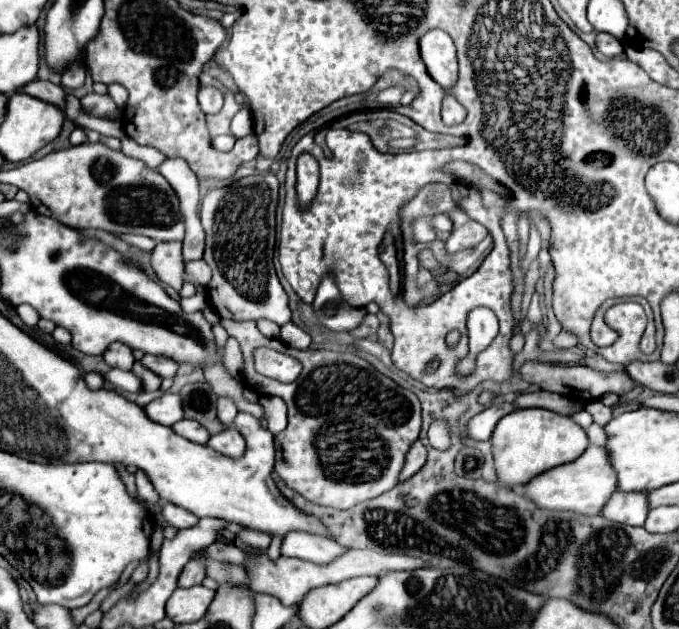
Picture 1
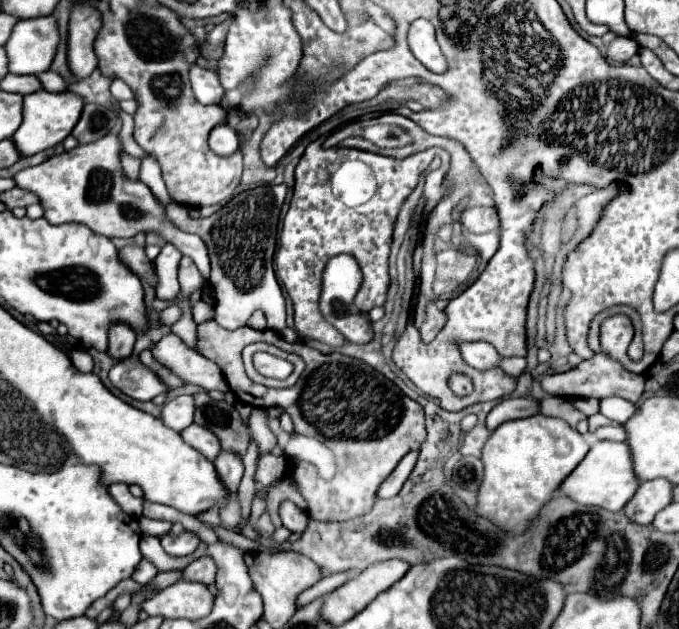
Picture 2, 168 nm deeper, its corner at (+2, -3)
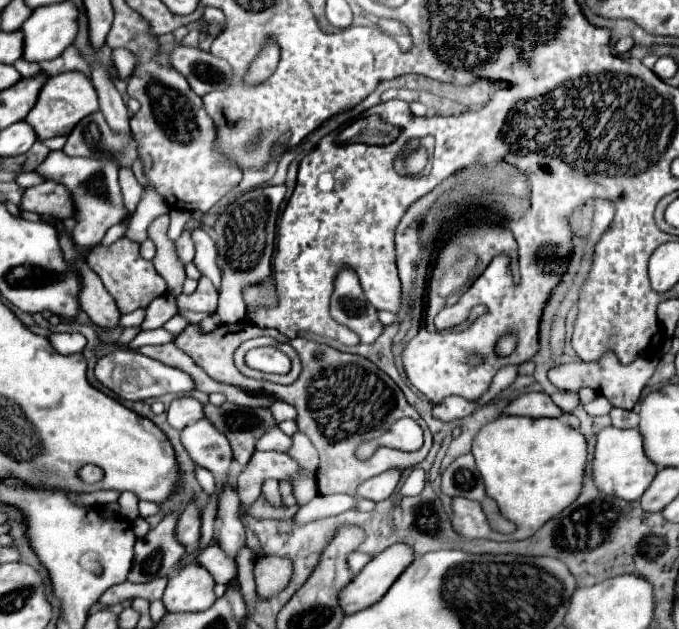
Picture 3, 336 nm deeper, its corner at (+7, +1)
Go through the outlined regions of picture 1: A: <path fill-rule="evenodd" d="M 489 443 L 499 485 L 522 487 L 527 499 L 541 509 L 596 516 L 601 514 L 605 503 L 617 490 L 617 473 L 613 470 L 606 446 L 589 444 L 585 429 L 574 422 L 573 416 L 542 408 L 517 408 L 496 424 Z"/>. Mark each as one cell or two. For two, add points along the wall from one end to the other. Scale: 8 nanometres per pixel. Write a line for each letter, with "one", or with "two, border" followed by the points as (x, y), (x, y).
A: two, border (589, 444), (575, 459), (541, 472), (522, 487)

